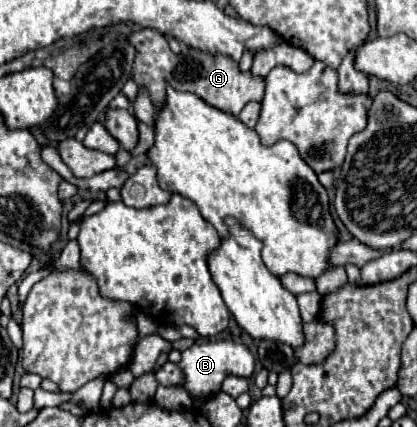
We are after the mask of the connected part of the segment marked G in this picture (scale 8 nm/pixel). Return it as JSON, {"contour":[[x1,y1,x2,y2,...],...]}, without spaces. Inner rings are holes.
{"contour":[[153,28,137,30,131,34,129,40,137,50,131,76,139,86,145,86,151,92,153,104,159,104,159,100,163,100,163,92,167,84,171,84,175,90,195,92,197,96,207,100,207,104,223,112,231,112,233,116,237,116,247,102,263,100,265,80,261,76,253,76,251,72,241,72,239,64,229,56,201,52,195,48,187,48,181,54,173,54,165,36]]}

